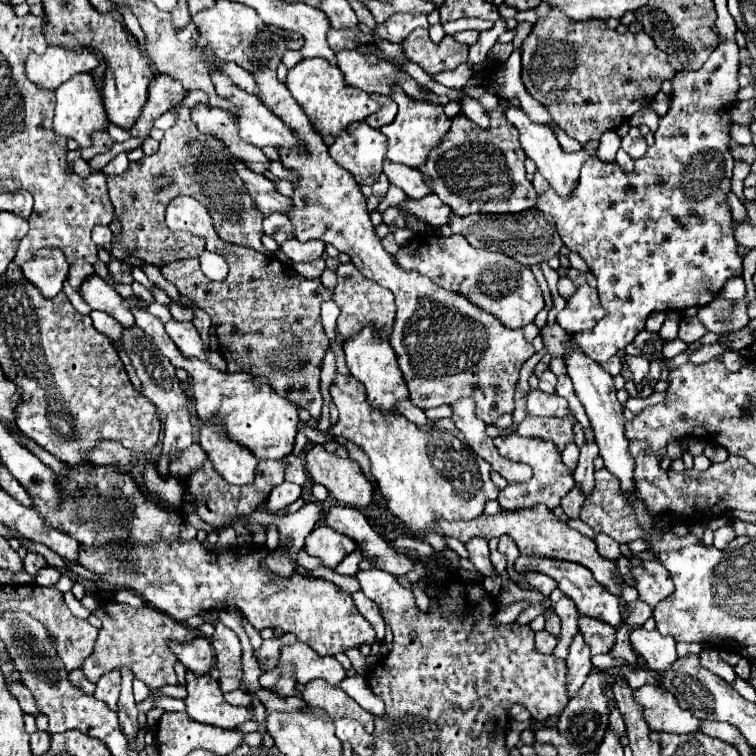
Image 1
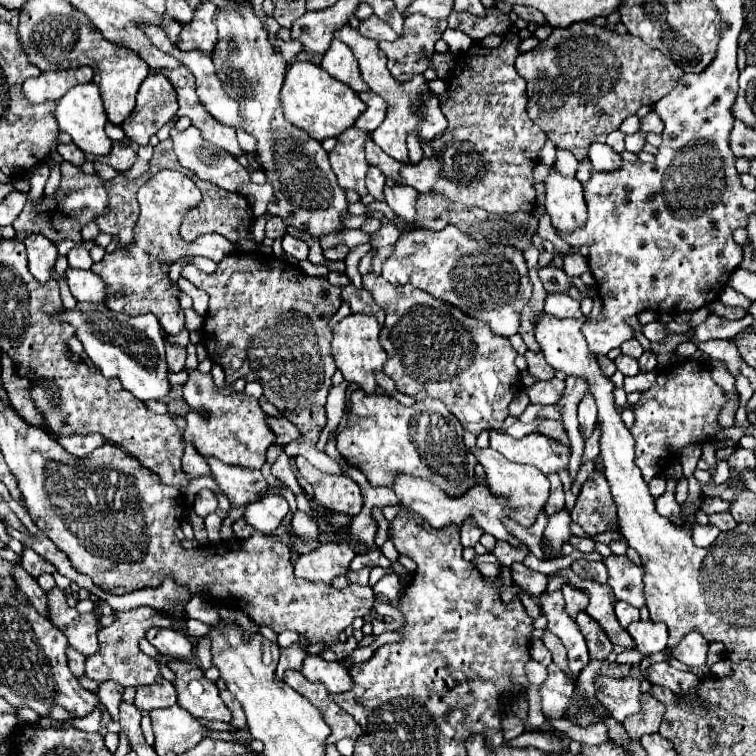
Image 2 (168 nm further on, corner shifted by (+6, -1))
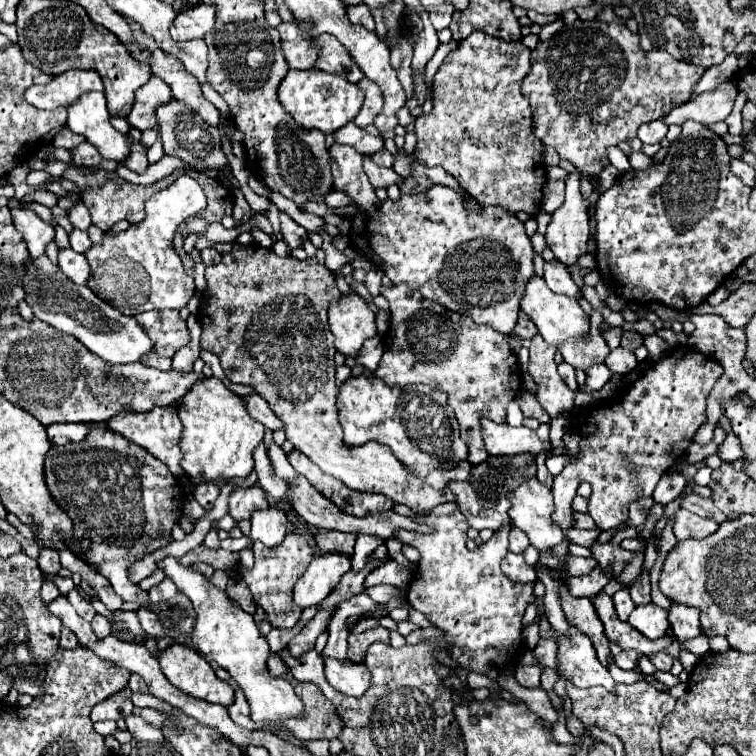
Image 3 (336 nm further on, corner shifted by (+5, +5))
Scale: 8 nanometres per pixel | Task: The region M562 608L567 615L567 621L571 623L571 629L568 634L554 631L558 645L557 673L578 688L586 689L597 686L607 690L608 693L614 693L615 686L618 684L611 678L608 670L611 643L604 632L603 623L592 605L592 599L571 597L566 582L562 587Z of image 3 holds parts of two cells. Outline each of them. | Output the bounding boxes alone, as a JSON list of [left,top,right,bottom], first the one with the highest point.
[[562,582,611,667],[554,626,618,693]]

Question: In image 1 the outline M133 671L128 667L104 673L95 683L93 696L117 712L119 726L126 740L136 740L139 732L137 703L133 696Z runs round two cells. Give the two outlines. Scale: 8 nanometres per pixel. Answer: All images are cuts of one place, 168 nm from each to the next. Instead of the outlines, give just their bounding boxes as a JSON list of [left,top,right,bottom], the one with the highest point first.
[[117,667,139,740],[93,670,121,712]]

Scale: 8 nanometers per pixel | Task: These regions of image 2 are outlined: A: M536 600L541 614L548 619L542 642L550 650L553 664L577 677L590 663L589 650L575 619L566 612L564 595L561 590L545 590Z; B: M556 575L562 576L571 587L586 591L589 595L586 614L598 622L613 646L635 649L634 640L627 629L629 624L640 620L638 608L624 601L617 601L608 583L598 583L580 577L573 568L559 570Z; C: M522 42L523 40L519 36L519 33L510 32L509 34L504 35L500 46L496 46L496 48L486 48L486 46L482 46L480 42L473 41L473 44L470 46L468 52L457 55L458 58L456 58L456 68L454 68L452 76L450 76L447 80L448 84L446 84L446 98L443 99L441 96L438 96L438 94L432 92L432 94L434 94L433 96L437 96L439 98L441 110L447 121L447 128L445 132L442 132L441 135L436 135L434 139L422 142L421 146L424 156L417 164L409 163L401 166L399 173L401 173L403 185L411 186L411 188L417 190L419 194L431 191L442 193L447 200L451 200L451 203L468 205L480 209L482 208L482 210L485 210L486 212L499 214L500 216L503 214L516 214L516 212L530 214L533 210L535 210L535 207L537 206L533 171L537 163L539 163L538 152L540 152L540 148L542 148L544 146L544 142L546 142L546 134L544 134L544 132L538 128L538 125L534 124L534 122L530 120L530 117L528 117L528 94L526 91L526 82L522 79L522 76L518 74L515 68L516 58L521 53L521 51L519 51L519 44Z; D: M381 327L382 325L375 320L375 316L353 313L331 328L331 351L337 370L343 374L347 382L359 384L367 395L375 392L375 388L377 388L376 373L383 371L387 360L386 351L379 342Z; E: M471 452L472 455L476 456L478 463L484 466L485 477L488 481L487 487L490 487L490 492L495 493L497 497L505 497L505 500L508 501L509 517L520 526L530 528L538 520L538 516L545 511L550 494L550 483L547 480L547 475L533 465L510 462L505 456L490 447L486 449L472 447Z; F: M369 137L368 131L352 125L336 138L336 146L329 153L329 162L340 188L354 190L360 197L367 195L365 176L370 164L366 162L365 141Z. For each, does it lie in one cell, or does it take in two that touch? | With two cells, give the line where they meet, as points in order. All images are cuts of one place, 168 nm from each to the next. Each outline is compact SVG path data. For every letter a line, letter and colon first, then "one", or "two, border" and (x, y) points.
A: two, border (546, 630), (552, 633), (564, 646), (568, 669), (571, 674)
B: two, border (616, 600), (614, 613), (617, 621), (626, 629)
C: one
D: one
E: one
F: one

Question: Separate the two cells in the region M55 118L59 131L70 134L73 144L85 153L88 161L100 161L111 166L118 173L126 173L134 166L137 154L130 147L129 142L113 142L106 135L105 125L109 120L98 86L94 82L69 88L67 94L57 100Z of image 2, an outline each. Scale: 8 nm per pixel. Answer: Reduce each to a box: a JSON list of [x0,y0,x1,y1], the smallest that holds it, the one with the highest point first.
[[55,82,113,156],[85,141,137,173]]

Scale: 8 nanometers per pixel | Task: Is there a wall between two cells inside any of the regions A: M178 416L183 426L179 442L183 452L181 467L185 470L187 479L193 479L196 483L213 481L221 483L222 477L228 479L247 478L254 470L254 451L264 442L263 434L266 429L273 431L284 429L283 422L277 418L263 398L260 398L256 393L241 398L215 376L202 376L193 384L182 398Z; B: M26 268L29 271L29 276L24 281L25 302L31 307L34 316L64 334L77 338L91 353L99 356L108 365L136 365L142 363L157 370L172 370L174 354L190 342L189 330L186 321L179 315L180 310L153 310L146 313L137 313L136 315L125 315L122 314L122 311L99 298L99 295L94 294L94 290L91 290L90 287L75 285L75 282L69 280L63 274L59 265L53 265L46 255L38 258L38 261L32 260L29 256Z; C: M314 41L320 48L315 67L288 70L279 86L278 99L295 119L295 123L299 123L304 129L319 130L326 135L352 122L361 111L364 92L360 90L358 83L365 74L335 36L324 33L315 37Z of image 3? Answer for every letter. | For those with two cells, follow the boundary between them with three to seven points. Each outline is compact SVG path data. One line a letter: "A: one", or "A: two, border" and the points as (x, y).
A: two, border (244, 398), (246, 410), (266, 428)
B: two, border (135, 315), (154, 345), (154, 351), (144, 356), (142, 362)
C: two, border (314, 67), (331, 73), (338, 73), (349, 81), (357, 83)

